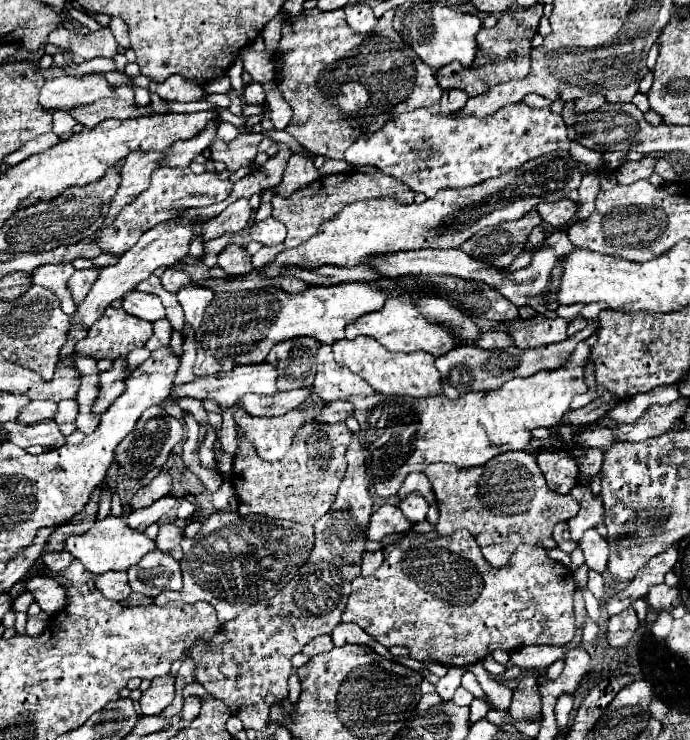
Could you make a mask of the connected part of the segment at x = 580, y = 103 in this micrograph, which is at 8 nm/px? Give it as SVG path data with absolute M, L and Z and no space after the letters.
M590 94L590 96L580 98L580 100L574 102L574 112L578 112L578 114L586 114L586 112L592 112L592 110L600 108L604 102L606 102L604 96L600 96L600 94Z

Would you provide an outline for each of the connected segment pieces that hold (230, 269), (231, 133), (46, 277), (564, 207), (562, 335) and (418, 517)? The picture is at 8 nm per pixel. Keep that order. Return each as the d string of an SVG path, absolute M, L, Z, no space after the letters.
M230 244L218 254L218 266L224 268L227 274L244 276L253 270L252 256L248 256L242 246Z
M222 122L222 124L218 126L216 138L220 138L220 140L234 140L236 136L238 136L236 126L232 126L232 124L228 124L228 122Z
M44 264L32 272L32 284L40 284L52 290L54 296L60 300L62 310L68 316L70 312L74 312L74 300L70 300L70 290L68 290L68 280L74 272L76 268L72 264Z
M564 198L564 200L552 202L552 204L538 204L536 210L540 212L544 222L552 224L554 228L562 228L564 224L568 224L576 216L578 204L572 202L570 198Z
M544 318L528 328L514 330L510 336L514 338L514 344L518 348L534 348L534 346L566 340L568 338L566 326L568 324L562 318Z
M408 494L402 502L400 502L400 510L404 512L404 516L410 522L424 522L426 520L426 512L428 512L428 502L418 496L418 494Z

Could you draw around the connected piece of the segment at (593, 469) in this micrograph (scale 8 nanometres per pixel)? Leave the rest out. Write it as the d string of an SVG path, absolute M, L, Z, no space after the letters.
M590 448L590 452L586 454L586 458L580 466L582 478L592 478L602 468L602 458L604 458L604 452L600 448Z

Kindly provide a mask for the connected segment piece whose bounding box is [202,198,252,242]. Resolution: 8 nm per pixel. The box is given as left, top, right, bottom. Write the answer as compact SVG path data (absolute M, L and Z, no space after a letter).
M240 198L234 204L230 204L220 216L202 224L202 240L210 242L224 234L238 234L248 226L250 216L252 216L252 208L248 200Z

